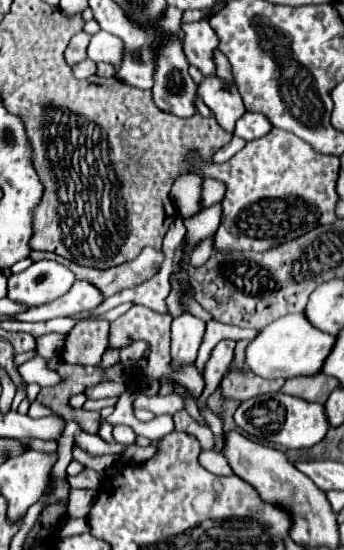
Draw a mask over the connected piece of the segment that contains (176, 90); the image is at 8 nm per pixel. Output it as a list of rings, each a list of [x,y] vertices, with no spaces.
[[[167,40],[157,52],[157,76],[153,86],[153,102],[159,110],[175,114],[179,118],[191,118],[197,114],[197,84],[187,72],[189,64],[185,60],[179,40]]]

